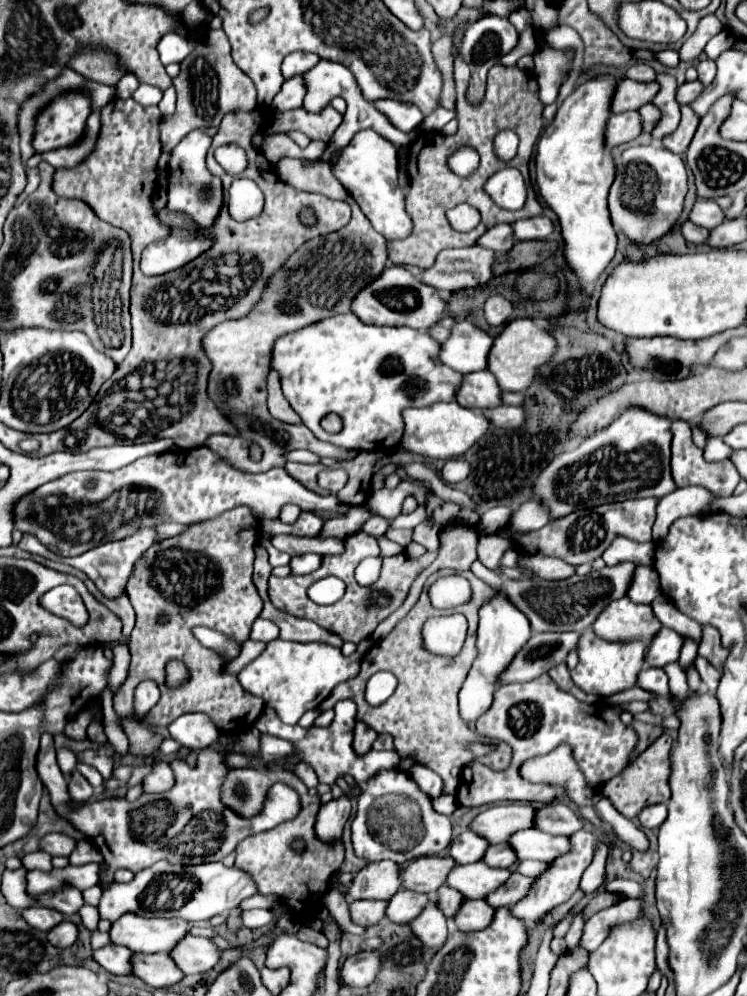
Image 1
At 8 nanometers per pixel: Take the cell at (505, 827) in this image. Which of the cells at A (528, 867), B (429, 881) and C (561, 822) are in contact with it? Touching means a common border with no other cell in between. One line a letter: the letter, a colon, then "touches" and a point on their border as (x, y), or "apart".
A: apart
B: apart
C: touches (534, 815)

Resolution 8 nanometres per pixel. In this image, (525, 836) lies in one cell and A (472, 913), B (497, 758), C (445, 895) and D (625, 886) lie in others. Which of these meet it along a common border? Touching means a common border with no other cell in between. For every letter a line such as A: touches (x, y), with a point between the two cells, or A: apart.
A: apart
B: apart
C: apart
D: apart

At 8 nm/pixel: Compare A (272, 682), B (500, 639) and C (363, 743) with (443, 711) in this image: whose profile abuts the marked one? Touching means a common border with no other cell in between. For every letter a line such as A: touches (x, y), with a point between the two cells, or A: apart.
A: touches (341, 682)
B: touches (469, 668)
C: touches (367, 725)

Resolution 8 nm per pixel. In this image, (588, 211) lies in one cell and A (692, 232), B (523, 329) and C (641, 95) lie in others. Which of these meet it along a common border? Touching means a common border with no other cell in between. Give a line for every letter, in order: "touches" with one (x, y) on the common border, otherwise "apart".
A: apart
B: apart
C: touches (611, 97)

